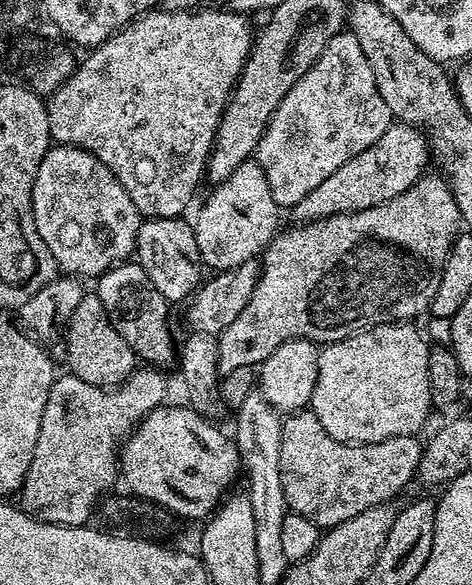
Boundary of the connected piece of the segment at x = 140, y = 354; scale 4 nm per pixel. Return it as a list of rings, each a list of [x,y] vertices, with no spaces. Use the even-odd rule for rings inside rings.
[[[124,262],[98,277],[97,294],[101,298],[101,306],[105,306],[105,314],[109,322],[129,342],[136,357],[151,366],[164,366],[176,359],[177,344],[171,341],[171,328],[167,325],[167,301],[149,282],[149,274],[137,262]]]

